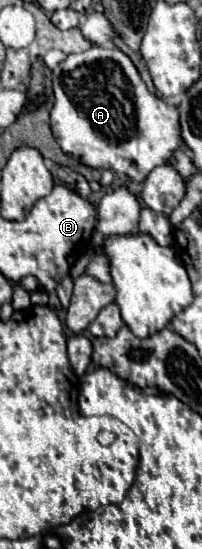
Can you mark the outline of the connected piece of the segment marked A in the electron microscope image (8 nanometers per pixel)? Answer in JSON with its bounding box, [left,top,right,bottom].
[51,45,181,181]

